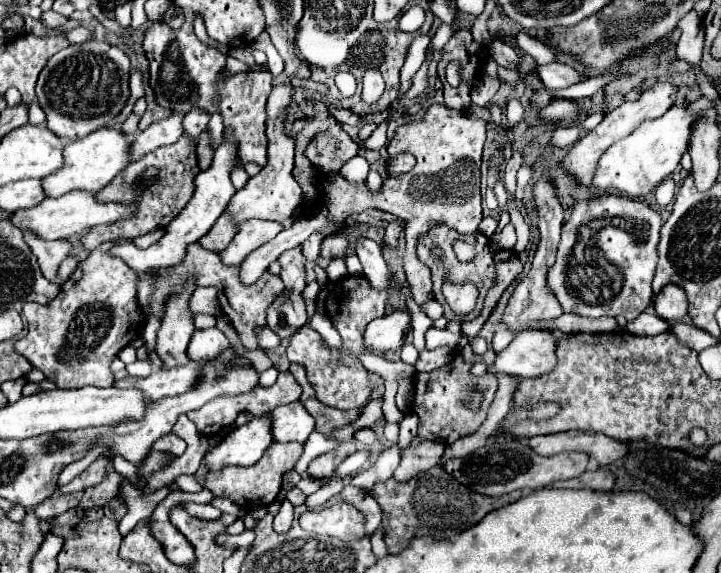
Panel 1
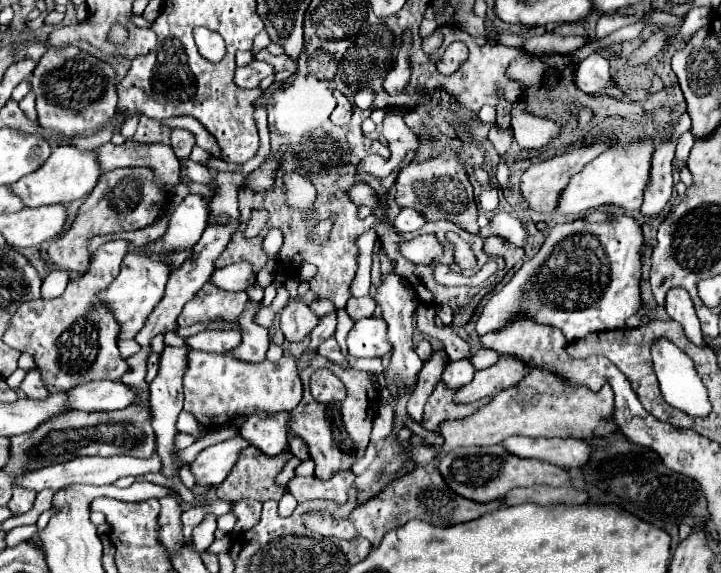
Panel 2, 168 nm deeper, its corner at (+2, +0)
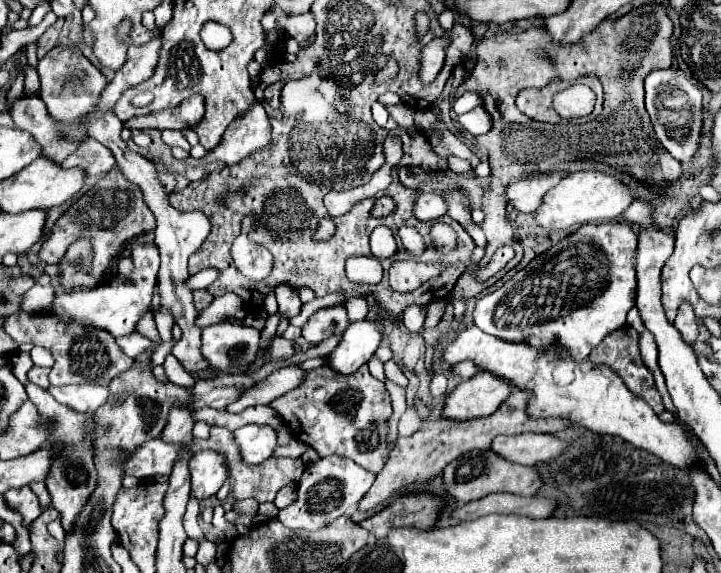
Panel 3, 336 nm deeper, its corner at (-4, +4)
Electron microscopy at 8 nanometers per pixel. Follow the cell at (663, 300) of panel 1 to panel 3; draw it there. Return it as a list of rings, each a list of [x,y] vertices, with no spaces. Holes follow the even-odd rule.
[[[682,302],[682,306],[678,308],[678,316],[674,320],[674,326],[680,330],[682,338],[688,344],[698,338],[698,318],[696,318],[690,302]]]

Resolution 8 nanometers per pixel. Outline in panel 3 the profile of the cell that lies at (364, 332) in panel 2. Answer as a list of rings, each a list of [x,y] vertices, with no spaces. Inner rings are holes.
[[[378,320],[352,322],[340,338],[340,344],[330,354],[328,364],[340,374],[352,374],[366,364],[384,338],[384,324]]]

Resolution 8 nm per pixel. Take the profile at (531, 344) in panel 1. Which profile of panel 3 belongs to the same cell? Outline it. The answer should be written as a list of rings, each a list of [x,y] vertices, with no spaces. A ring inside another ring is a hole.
[[[482,370],[448,394],[442,418],[470,420],[492,414],[510,396],[512,388],[508,380]]]

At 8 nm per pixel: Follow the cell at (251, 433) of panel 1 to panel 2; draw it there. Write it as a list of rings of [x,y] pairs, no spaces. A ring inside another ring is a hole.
[[[236,436],[232,440],[226,440],[222,444],[214,444],[204,448],[196,460],[190,464],[190,472],[198,486],[212,488],[224,482],[224,478],[230,474],[232,466],[238,460],[238,454],[242,448],[250,446],[244,438]]]

